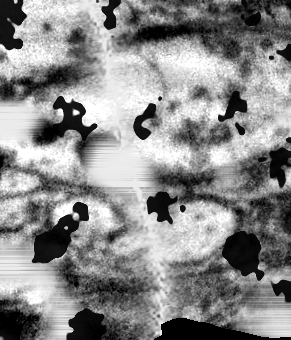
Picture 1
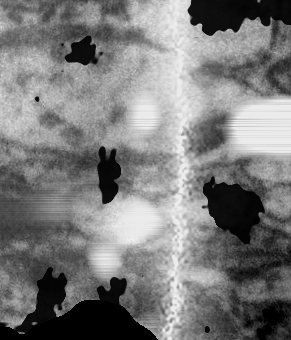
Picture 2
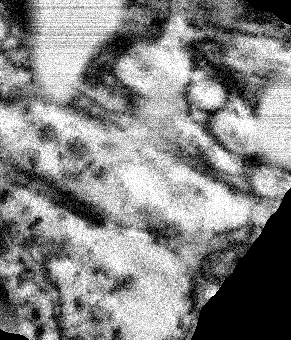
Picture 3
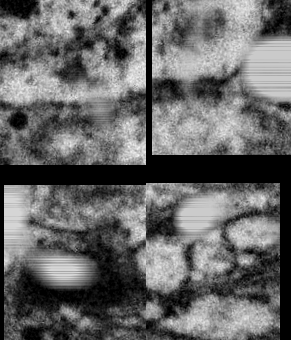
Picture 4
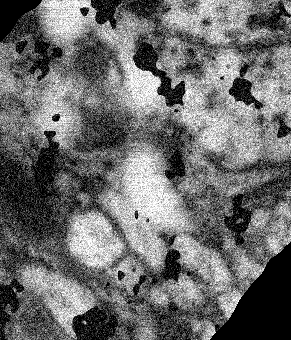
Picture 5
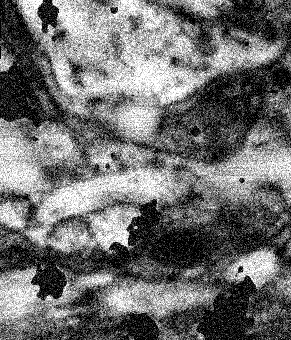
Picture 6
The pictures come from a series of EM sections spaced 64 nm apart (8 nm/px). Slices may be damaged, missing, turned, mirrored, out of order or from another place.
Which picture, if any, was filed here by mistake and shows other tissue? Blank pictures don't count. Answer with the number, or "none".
none

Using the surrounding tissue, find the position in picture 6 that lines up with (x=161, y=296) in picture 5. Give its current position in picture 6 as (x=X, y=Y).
(x=42, y=231)

